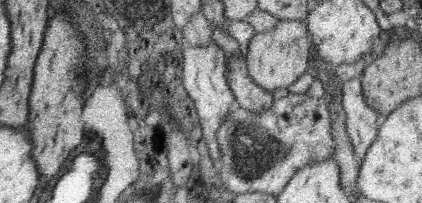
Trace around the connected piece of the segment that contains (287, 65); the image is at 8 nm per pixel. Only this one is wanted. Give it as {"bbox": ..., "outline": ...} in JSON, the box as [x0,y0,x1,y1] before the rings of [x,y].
{"bbox":[246,21,312,94],"outline":[[[278,21],[274,30],[256,33],[248,45],[246,67],[250,80],[272,94],[277,88],[287,88],[309,67],[312,43],[307,33],[307,23]]]}

